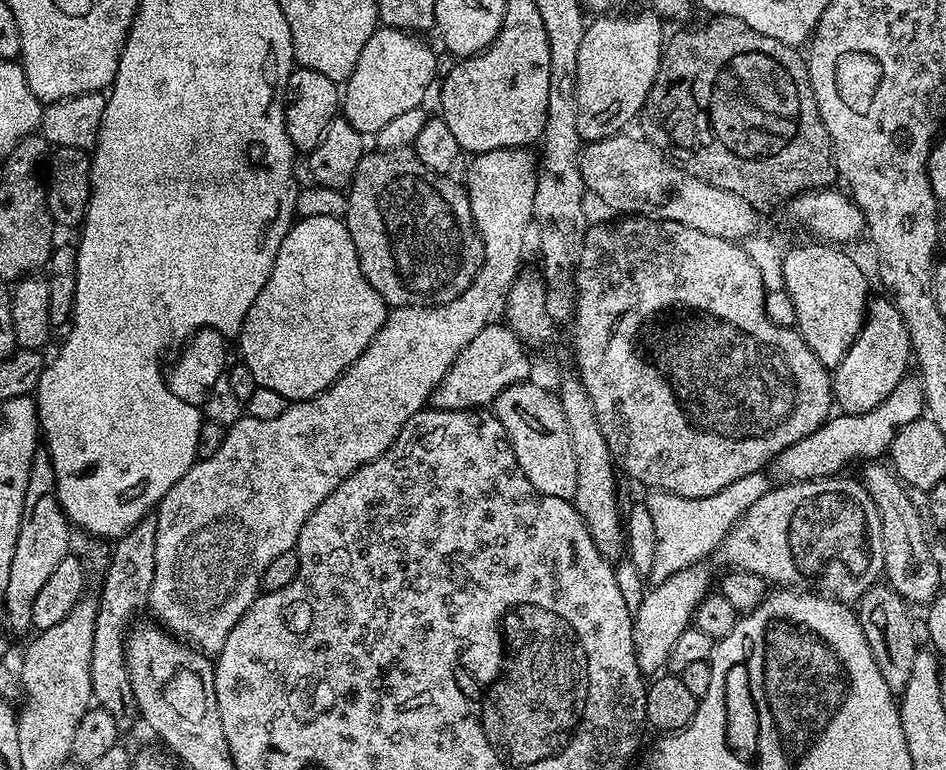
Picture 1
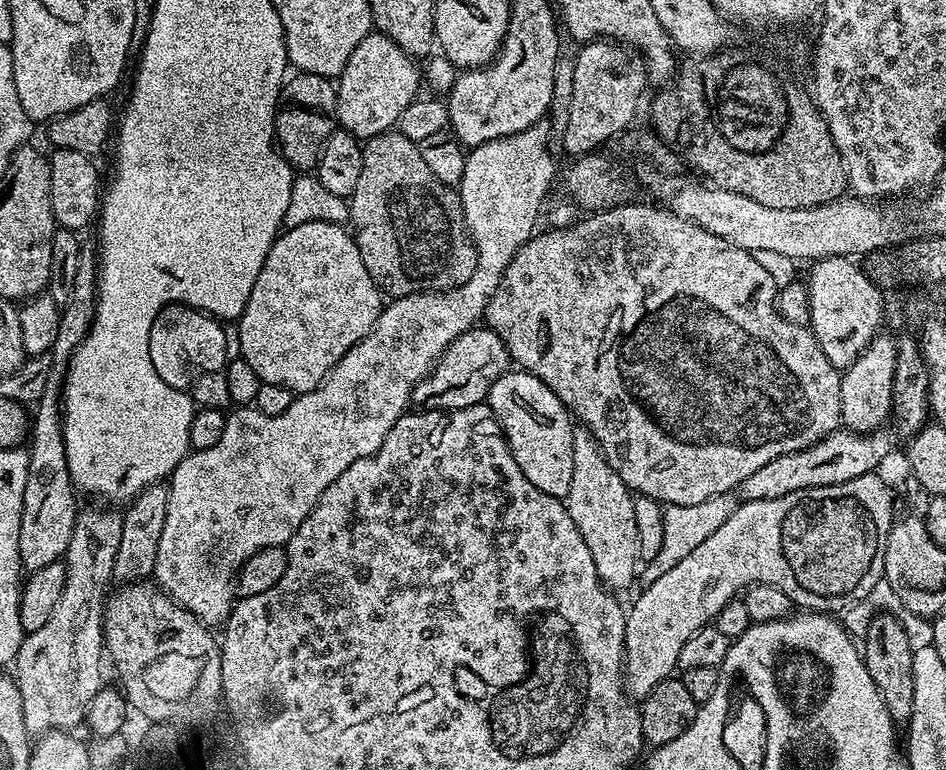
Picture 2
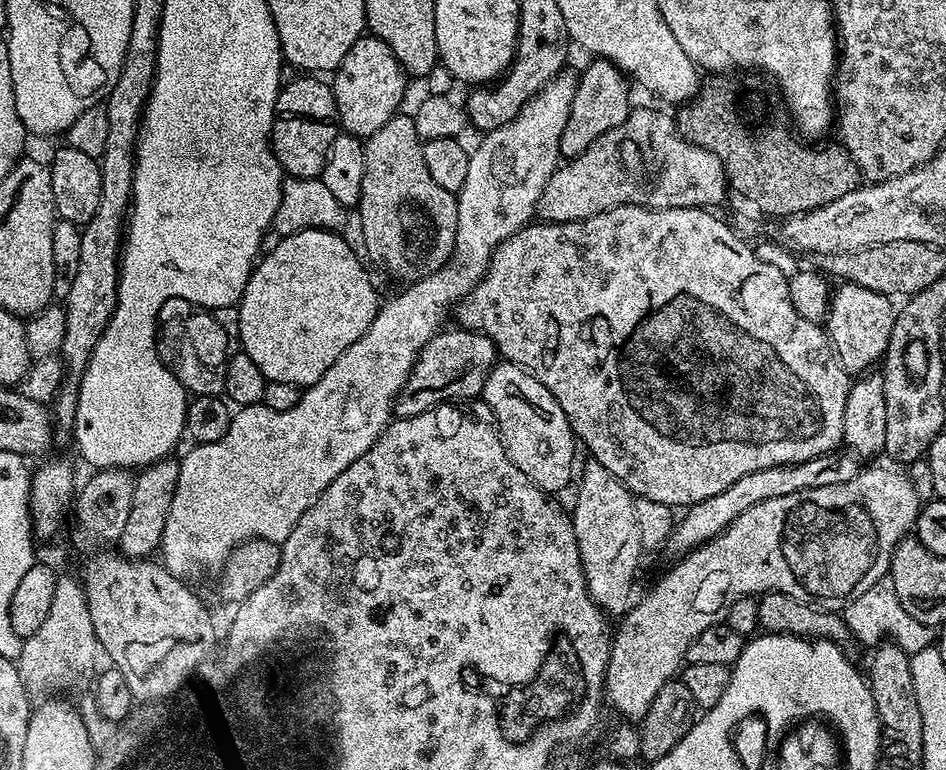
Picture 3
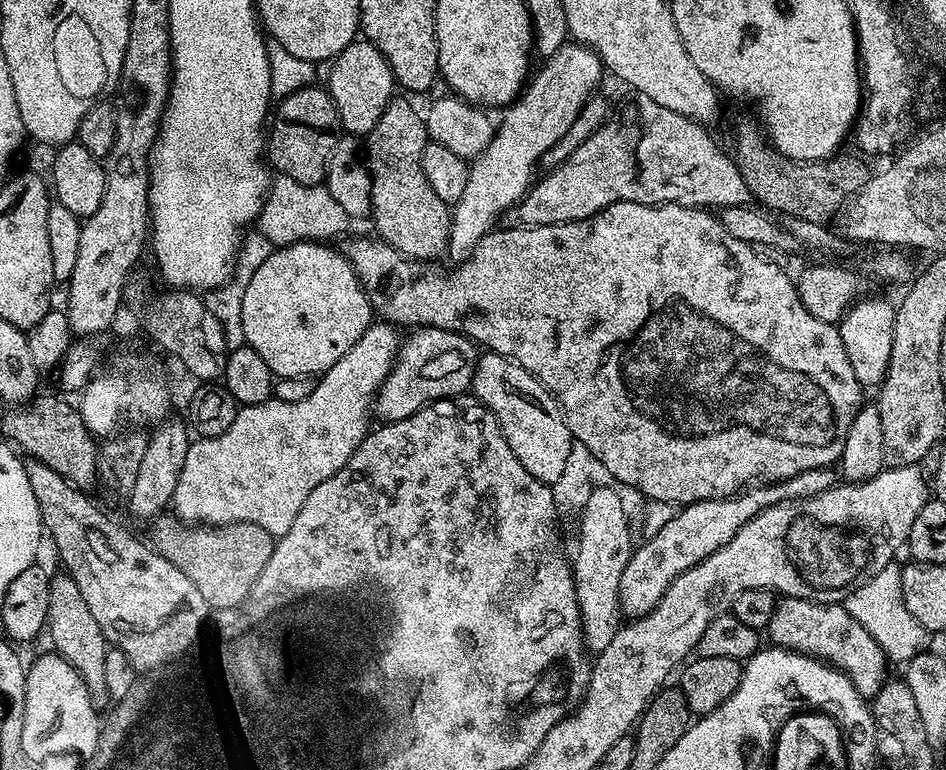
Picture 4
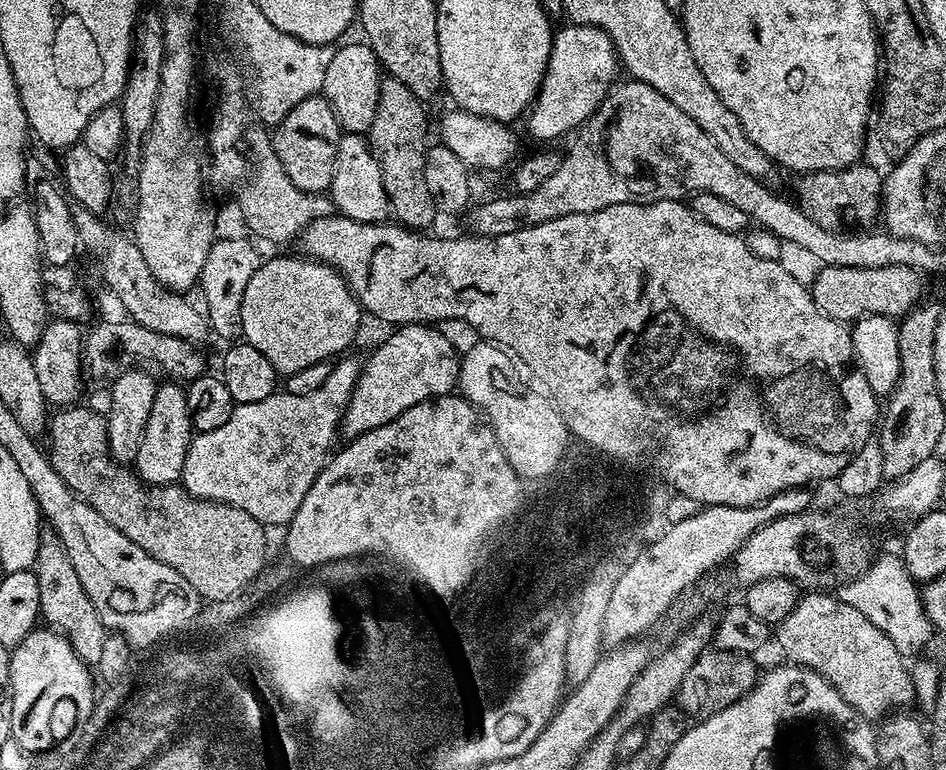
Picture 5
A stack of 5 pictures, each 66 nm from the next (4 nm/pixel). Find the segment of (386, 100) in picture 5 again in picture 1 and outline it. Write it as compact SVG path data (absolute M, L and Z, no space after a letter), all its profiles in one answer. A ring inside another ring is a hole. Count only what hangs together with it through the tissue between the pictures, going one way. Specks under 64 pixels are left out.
M411 147L373 151L360 159L352 183L346 189L346 223L350 238L354 238L362 274L378 290L389 309L454 302L474 282L484 261L482 238L476 229L465 185L448 180L452 178L441 178L422 166Z

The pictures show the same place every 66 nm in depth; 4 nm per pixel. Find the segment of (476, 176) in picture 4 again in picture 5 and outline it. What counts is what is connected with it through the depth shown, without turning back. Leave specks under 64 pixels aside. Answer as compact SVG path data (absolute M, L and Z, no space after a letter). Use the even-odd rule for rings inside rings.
M569 23L567 27L561 32L559 29L552 37L552 53L548 59L548 69L544 72L544 81L540 84L540 91L526 113L528 132L536 140L556 140L568 131L571 133L579 129L594 115L596 107L604 101L604 97L612 91L618 80L618 57L610 37L593 24Z

